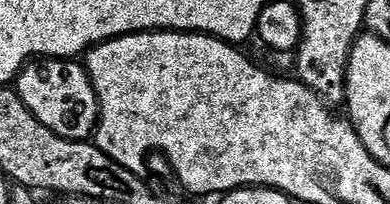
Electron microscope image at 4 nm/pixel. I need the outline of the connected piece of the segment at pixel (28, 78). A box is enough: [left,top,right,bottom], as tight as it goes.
[16,57,98,142]

